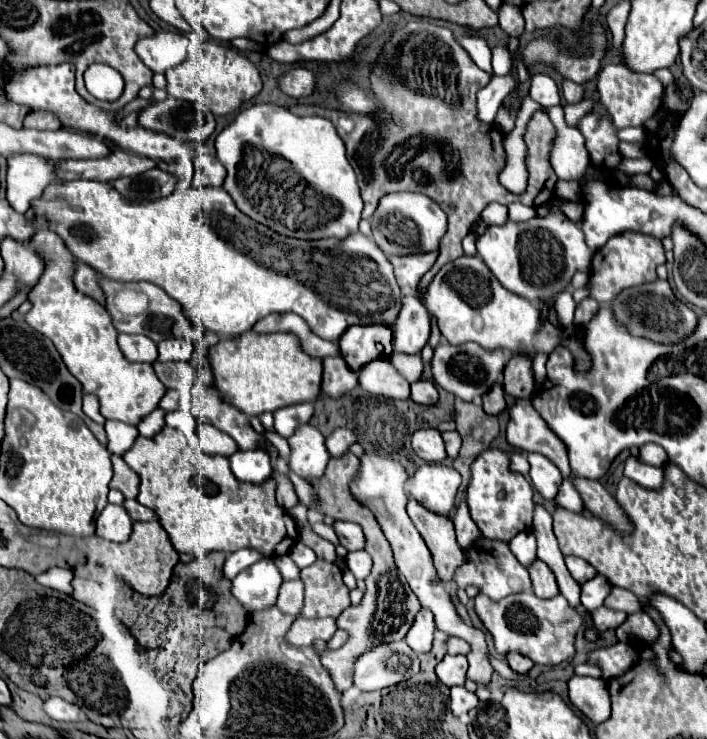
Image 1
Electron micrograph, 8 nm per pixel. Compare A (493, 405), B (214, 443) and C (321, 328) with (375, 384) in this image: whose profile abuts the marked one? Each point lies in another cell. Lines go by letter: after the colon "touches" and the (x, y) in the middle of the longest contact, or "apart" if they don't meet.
A: apart
B: apart
C: apart

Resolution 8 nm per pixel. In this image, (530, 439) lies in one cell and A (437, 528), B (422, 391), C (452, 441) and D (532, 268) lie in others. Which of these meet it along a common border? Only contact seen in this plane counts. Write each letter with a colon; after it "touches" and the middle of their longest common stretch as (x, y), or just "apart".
A: apart
B: apart
C: apart
D: apart

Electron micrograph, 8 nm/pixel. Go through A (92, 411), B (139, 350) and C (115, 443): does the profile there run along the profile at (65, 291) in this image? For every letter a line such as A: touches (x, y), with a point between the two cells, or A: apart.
A: touches (98, 404)
B: touches (124, 355)
C: touches (121, 422)

